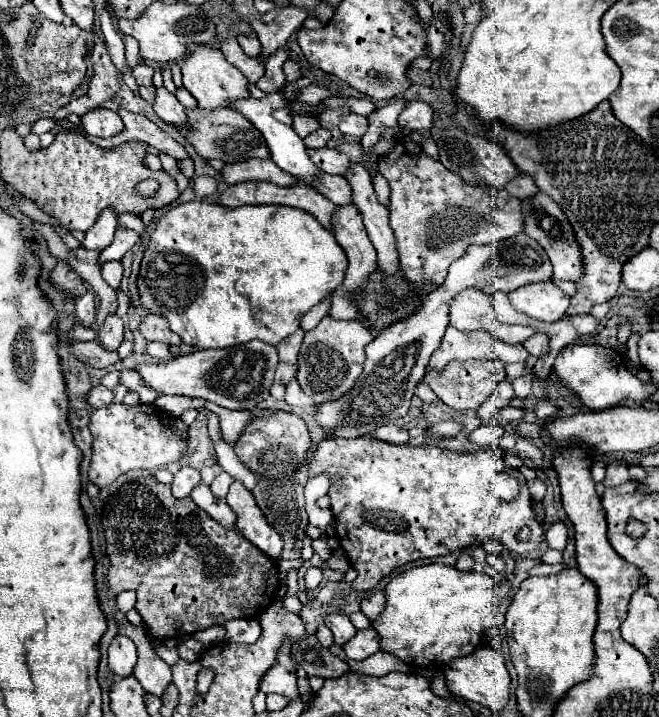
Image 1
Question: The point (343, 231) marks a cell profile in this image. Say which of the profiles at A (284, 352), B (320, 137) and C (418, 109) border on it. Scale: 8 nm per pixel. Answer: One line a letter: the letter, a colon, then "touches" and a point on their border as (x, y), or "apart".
A: apart
B: apart
C: apart

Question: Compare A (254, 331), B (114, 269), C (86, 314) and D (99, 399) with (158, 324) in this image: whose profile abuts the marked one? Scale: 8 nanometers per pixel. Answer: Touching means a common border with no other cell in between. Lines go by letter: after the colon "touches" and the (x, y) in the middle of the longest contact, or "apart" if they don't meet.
A: touches (167, 323)
B: apart
C: apart
D: apart

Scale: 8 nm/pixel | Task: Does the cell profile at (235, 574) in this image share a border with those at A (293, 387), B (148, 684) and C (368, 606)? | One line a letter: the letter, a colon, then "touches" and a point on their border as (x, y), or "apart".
A: apart
B: touches (147, 632)
C: apart

